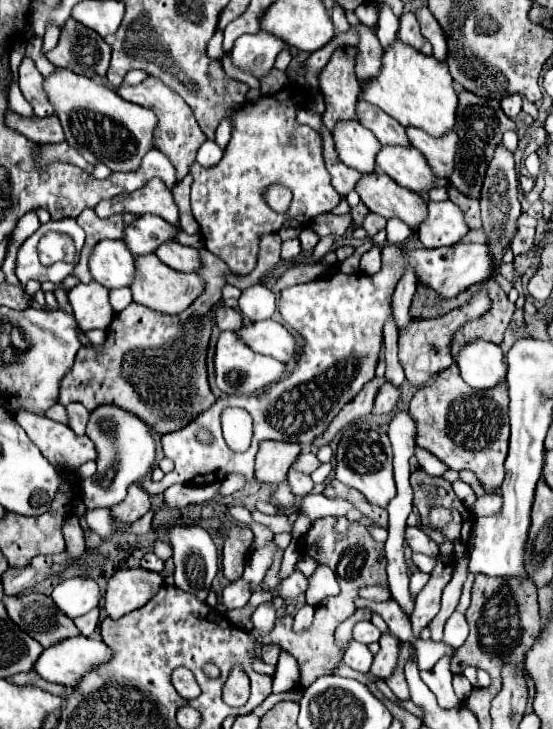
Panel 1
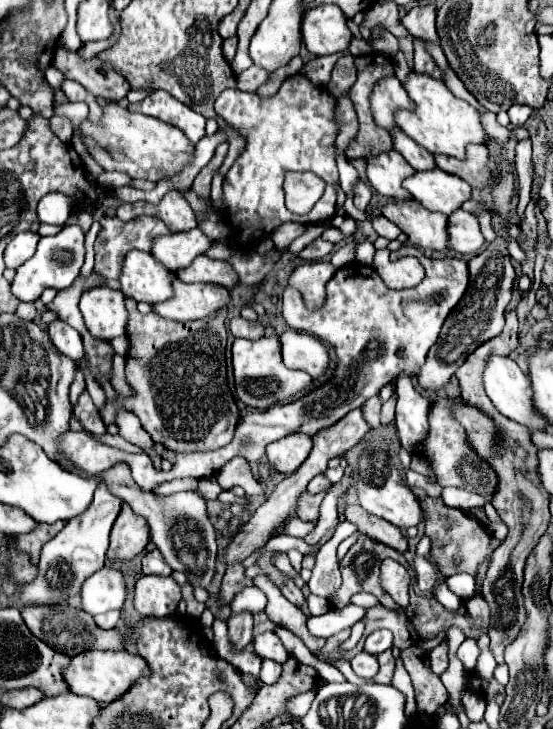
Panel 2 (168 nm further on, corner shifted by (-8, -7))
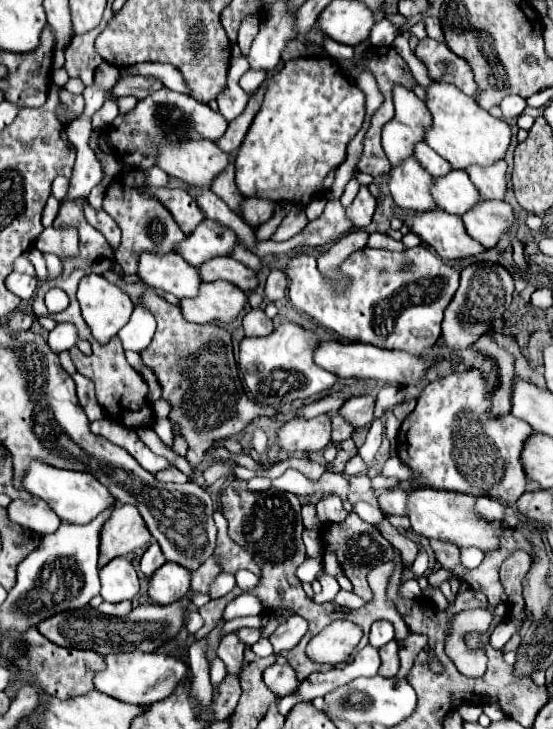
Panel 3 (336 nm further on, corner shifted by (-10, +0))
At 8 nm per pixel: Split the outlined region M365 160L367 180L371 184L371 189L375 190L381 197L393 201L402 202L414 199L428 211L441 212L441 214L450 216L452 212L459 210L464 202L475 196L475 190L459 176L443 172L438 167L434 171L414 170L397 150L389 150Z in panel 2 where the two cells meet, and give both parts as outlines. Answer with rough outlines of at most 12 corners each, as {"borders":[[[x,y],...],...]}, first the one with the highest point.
{"borders":[[[397,150],[365,160],[377,194],[413,199],[403,182],[417,170]],[[438,167],[416,171],[403,188],[446,216],[475,196],[468,182]]]}

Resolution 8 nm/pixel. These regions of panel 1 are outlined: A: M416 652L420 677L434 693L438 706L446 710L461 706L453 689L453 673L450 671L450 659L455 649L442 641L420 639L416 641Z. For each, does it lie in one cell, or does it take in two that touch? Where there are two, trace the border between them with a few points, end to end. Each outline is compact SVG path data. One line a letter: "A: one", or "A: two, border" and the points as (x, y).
A: two, border (450, 656), (447, 653), (444, 654), (428, 670), (419, 671)

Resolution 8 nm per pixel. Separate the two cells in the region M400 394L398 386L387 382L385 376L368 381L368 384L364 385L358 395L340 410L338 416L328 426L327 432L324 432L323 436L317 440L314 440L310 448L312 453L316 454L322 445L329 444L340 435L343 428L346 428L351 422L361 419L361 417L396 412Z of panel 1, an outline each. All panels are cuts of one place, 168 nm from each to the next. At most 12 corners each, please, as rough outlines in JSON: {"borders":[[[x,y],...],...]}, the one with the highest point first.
{"borders":[[[385,376],[364,385],[340,410],[327,432],[310,448],[316,454],[322,445],[361,417],[371,416],[376,394],[387,383]],[[387,382],[380,387],[372,415],[393,414],[400,389]]]}

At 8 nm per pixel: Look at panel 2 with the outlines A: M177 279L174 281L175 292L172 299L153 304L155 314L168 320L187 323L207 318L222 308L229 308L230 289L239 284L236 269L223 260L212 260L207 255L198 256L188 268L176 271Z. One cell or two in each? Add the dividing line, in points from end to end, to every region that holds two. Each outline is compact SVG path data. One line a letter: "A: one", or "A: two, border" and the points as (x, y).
A: two, border (177, 279), (179, 278), (187, 283), (216, 283), (229, 289)

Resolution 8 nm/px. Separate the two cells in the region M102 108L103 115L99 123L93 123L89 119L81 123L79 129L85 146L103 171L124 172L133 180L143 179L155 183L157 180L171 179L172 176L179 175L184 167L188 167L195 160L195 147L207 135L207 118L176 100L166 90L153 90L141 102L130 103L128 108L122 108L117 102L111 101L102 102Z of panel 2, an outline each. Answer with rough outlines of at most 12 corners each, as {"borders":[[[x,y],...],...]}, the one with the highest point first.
{"borders":[[[153,90],[130,112],[180,128],[195,146],[207,118],[166,90]],[[102,102],[80,131],[103,171],[171,179],[195,144],[158,119]]]}

